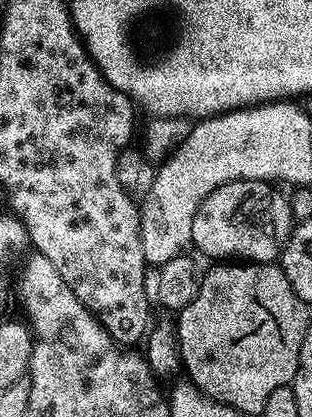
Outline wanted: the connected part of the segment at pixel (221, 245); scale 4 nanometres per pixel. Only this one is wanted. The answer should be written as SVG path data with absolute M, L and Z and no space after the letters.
M239 179L215 187L196 210L191 246L216 259L212 261L276 263L294 220L291 202L275 189L280 190L263 179Z

